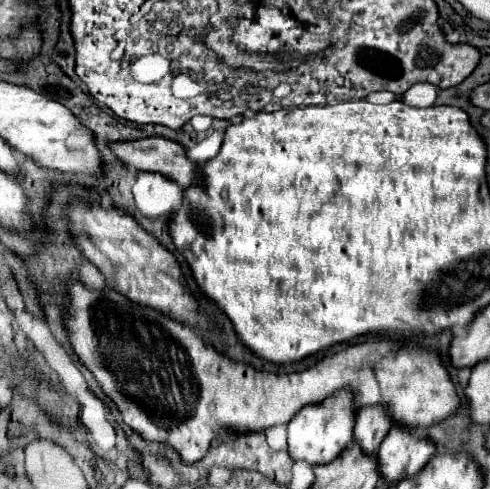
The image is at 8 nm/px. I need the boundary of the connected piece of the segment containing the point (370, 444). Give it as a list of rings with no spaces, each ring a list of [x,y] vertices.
[[[368,406],[356,414],[356,426],[354,426],[354,440],[360,442],[360,446],[368,454],[376,454],[380,448],[380,442],[392,428],[392,414],[386,406]]]

